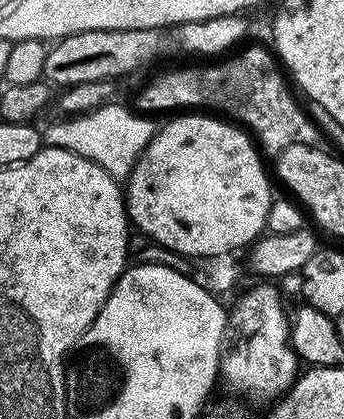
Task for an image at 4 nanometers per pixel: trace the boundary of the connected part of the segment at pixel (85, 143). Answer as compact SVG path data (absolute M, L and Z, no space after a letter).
M109 103L106 107L97 107L94 111L89 111L86 115L77 115L74 119L61 119L58 123L53 123L43 131L43 143L46 147L62 147L71 149L71 153L79 153L91 161L95 161L107 173L111 173L118 181L128 180L133 166L137 163L137 158L145 152L145 147L153 139L155 123L152 123L145 115L136 115L133 111L128 111L125 107L116 107Z

